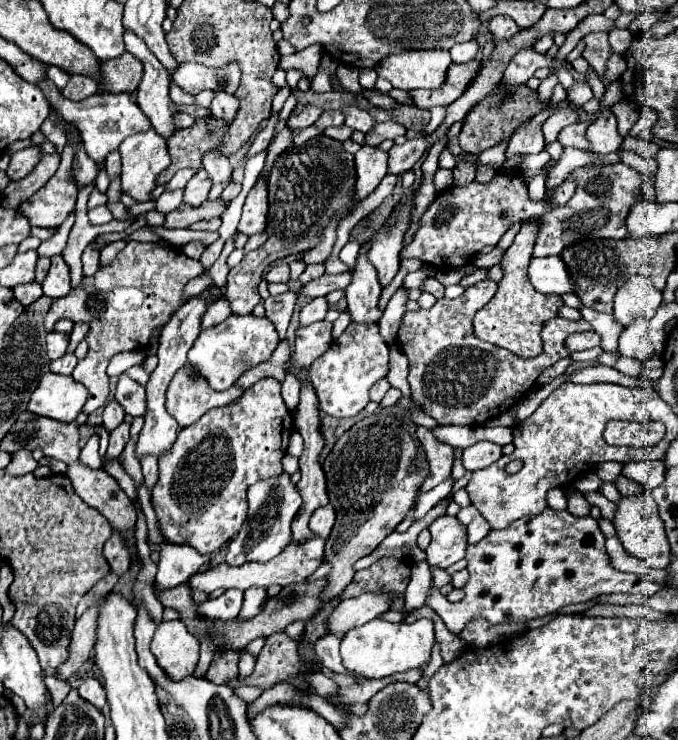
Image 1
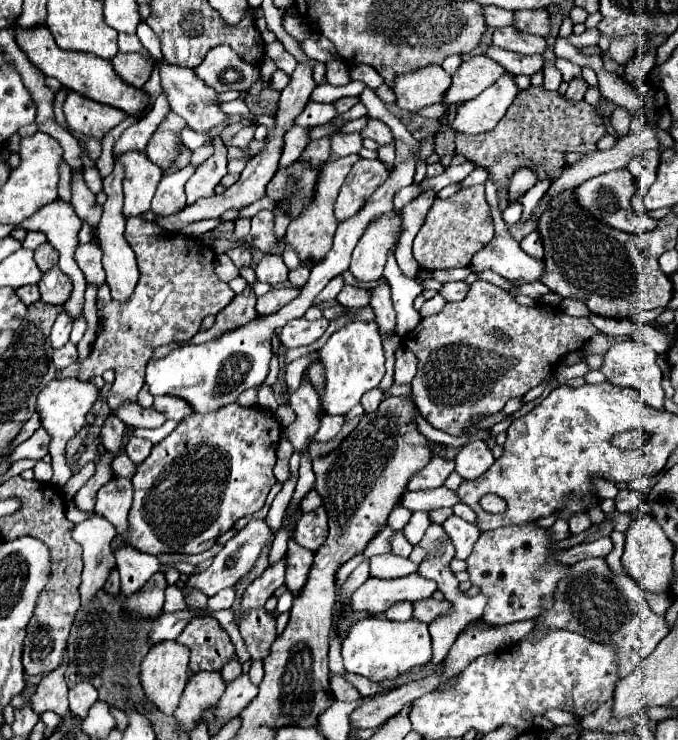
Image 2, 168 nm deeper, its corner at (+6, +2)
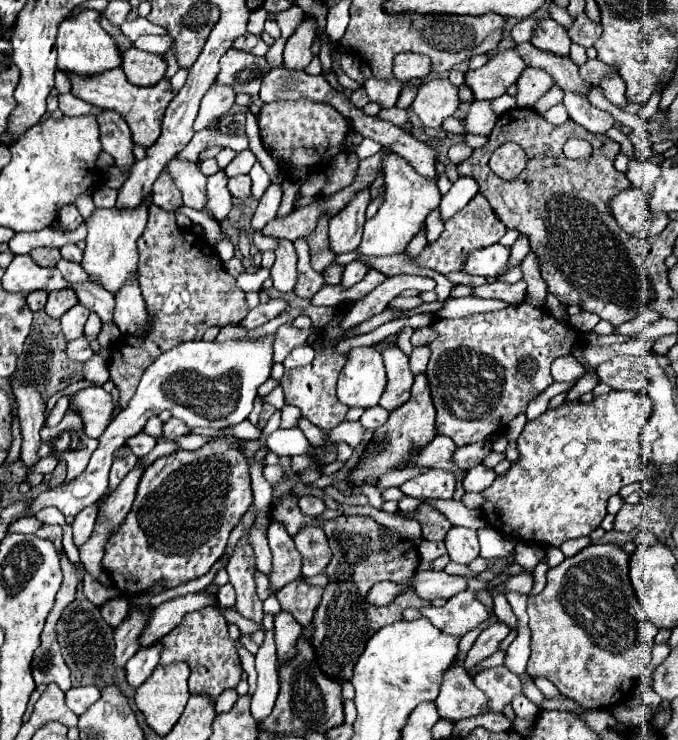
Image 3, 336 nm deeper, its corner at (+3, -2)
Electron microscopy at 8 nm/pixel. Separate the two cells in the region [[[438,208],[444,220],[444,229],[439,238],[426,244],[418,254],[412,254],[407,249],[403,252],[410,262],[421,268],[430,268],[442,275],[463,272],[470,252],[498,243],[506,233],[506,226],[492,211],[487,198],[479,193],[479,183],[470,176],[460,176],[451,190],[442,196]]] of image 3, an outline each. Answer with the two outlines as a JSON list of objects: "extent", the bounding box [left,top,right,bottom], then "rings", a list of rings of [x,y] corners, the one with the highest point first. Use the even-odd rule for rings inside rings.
[{"extent":[438,176,479,221],"rings":[[[460,176],[453,183],[451,190],[442,196],[438,208],[440,217],[447,221],[454,216],[456,212],[467,206],[467,203],[479,193],[479,183],[470,176]]]},{"extent":[403,193,506,275],"rings":[[[478,193],[467,203],[465,208],[456,212],[454,216],[451,216],[450,220],[444,221],[443,232],[435,242],[426,244],[423,251],[418,254],[412,254],[407,249],[403,254],[413,264],[421,268],[430,268],[442,275],[451,272],[463,272],[465,263],[467,263],[467,255],[480,248],[486,248],[498,243],[505,235],[506,229],[495,211],[492,211],[492,206],[488,204],[487,198]]]}]

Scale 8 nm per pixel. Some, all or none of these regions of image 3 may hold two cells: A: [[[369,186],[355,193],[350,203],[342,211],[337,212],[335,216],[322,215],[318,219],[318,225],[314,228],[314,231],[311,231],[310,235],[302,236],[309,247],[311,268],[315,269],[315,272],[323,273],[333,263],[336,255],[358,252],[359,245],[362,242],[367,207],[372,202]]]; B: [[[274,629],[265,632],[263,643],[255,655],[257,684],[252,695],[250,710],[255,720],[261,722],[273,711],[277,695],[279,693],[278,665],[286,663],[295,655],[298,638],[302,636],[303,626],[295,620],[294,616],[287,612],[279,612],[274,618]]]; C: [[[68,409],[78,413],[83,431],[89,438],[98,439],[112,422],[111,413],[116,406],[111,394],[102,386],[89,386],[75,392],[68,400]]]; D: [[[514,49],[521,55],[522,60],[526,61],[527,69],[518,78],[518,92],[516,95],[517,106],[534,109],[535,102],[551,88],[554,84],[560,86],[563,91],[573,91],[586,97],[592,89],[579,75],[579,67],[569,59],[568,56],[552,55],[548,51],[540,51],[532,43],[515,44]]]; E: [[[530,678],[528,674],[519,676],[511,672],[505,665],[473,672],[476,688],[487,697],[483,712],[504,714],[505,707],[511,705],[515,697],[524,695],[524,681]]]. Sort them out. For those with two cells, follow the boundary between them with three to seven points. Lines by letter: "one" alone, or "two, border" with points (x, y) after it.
A: two, border (330, 217), (327, 227), (327, 242), (336, 254)
B: two, border (274, 629), (275, 655), (278, 664)
C: one
D: two, border (528, 65), (542, 67), (554, 82)
E: one

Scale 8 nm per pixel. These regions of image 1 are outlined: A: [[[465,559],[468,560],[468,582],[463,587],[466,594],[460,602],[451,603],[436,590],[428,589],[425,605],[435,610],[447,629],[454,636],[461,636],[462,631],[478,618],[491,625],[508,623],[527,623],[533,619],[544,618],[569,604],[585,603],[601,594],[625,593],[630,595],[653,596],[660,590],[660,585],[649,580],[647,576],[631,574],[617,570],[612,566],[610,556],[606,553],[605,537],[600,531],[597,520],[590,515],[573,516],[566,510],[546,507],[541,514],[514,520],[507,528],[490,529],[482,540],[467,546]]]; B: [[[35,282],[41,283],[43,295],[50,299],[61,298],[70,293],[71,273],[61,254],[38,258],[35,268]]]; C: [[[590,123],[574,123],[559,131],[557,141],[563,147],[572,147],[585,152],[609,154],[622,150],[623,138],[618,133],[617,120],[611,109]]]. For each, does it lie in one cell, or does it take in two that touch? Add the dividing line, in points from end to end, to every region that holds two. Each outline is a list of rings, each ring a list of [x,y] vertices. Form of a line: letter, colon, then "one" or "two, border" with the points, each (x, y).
A: one
B: two, border (51, 259), (46, 275), (41, 282)
C: two, border (591, 122), (584, 131), (584, 136), (591, 150)

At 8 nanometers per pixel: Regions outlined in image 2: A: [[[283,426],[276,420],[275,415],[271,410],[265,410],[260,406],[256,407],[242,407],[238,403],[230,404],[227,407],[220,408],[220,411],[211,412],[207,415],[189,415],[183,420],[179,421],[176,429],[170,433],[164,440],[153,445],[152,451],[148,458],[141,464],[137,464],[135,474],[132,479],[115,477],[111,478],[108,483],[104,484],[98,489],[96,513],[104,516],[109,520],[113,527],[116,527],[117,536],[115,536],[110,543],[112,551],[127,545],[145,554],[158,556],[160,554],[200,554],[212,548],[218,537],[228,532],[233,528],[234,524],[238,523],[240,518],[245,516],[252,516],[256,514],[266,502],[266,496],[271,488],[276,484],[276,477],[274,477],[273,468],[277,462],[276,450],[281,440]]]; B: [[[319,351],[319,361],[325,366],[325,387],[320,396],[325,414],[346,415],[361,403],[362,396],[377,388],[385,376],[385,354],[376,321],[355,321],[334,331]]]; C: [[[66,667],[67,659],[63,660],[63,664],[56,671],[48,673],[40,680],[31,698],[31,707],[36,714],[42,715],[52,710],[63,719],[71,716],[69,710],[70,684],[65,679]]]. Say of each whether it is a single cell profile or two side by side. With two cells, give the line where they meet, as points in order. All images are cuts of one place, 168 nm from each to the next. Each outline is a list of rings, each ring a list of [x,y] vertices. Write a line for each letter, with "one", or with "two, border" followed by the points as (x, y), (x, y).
A: two, border (131, 479), (132, 500), (126, 519), (127, 528), (117, 535)
B: one
C: one

